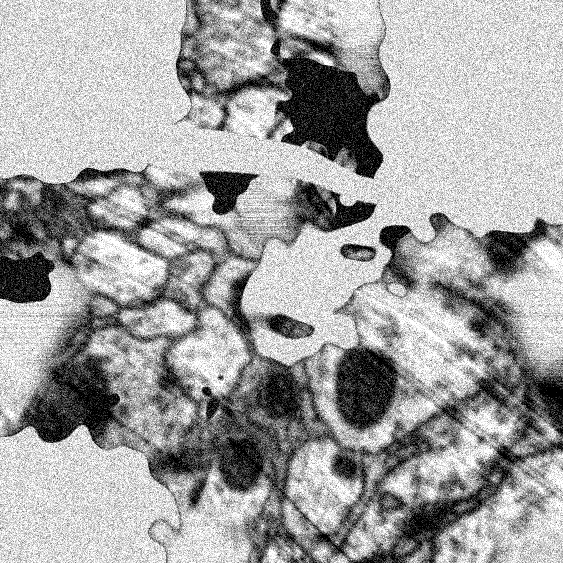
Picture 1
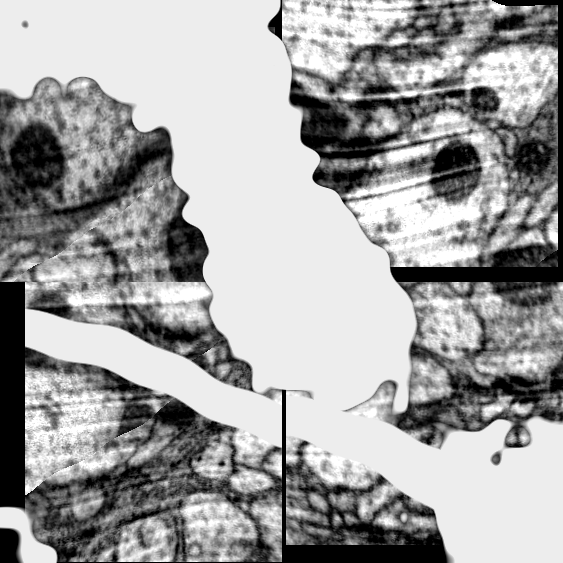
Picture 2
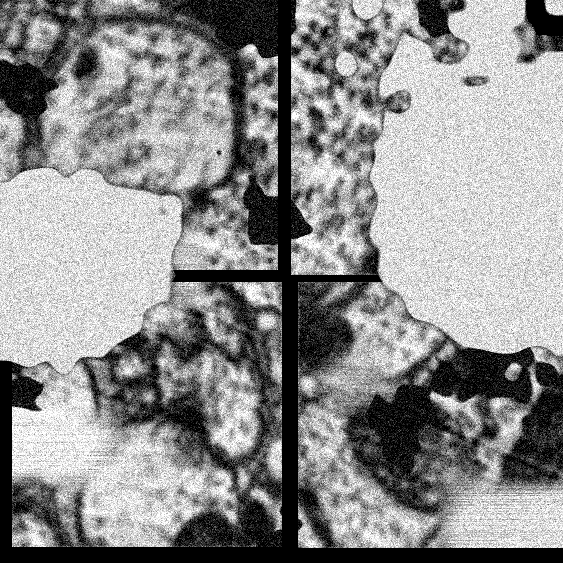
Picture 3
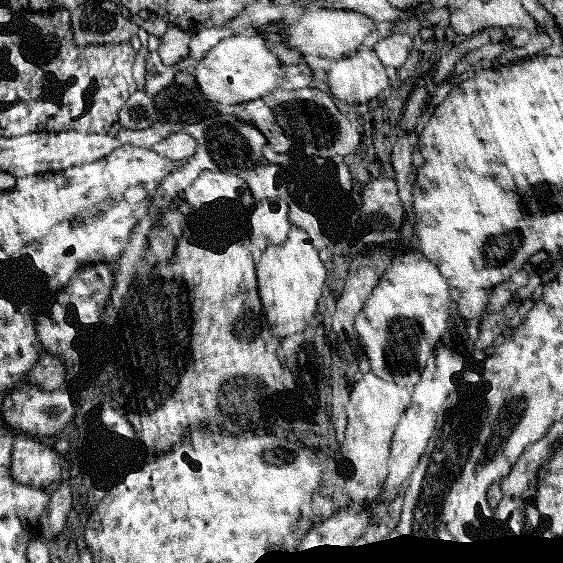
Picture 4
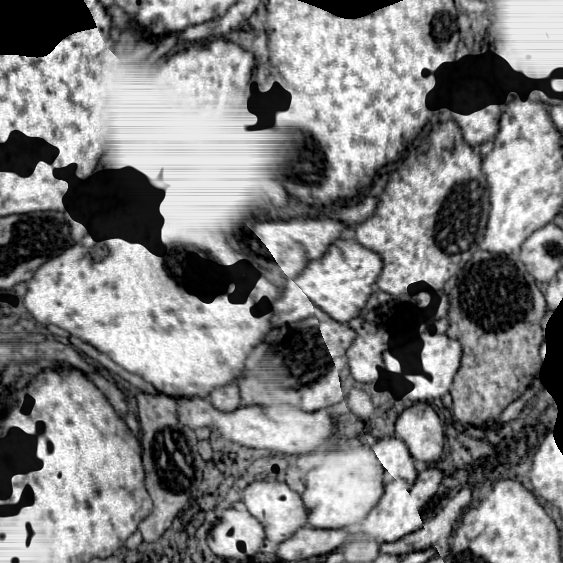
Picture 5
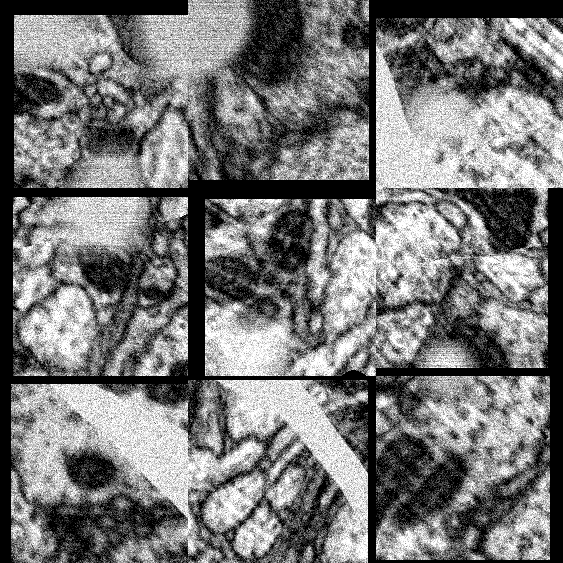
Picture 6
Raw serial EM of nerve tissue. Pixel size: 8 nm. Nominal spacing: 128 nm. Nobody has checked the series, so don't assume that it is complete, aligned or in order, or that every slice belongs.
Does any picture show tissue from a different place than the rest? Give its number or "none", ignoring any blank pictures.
3

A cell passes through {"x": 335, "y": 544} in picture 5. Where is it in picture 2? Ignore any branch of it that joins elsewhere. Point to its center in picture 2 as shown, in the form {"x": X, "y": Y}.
{"x": 249, "y": 480}

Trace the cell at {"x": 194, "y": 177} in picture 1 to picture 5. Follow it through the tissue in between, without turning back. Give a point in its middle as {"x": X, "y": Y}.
{"x": 405, "y": 504}

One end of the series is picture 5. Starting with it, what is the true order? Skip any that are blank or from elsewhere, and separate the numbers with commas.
5, 2, 1, 6, 4

